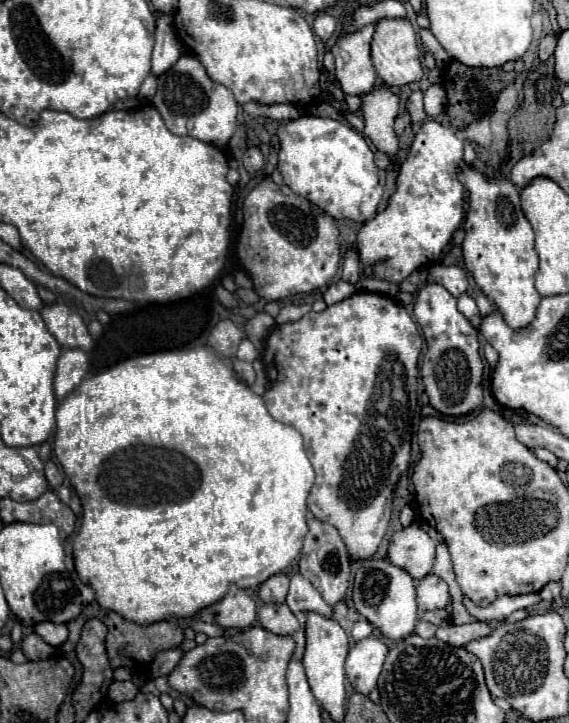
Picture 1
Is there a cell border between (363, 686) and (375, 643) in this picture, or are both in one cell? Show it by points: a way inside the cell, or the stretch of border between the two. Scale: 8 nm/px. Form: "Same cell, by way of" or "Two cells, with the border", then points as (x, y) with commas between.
Same cell, by way of (362, 681), (363, 660)

